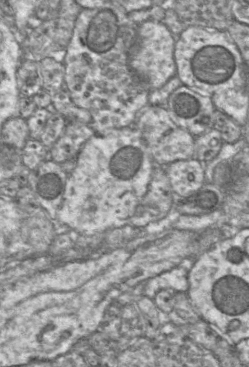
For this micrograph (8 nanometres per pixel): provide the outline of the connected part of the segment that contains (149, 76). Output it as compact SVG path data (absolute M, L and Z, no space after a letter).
M149 19L137 25L137 40L129 58L129 65L150 90L158 89L176 75L176 37L163 22Z

